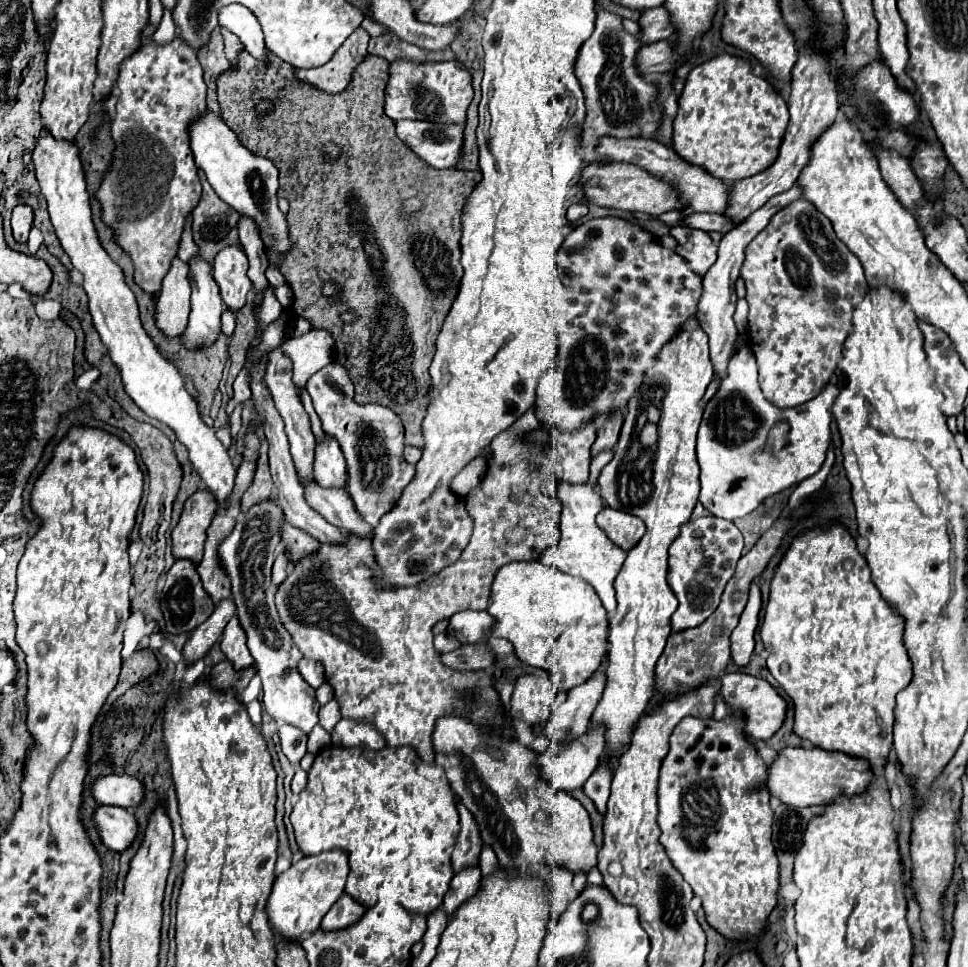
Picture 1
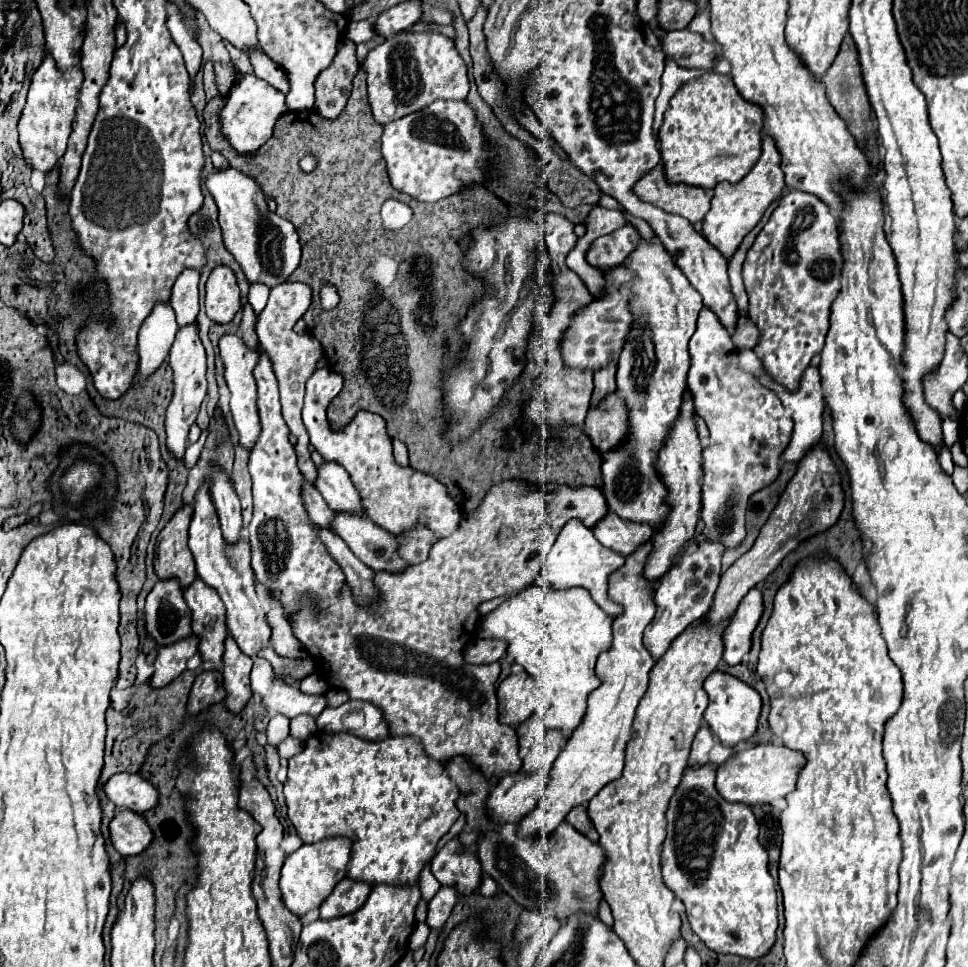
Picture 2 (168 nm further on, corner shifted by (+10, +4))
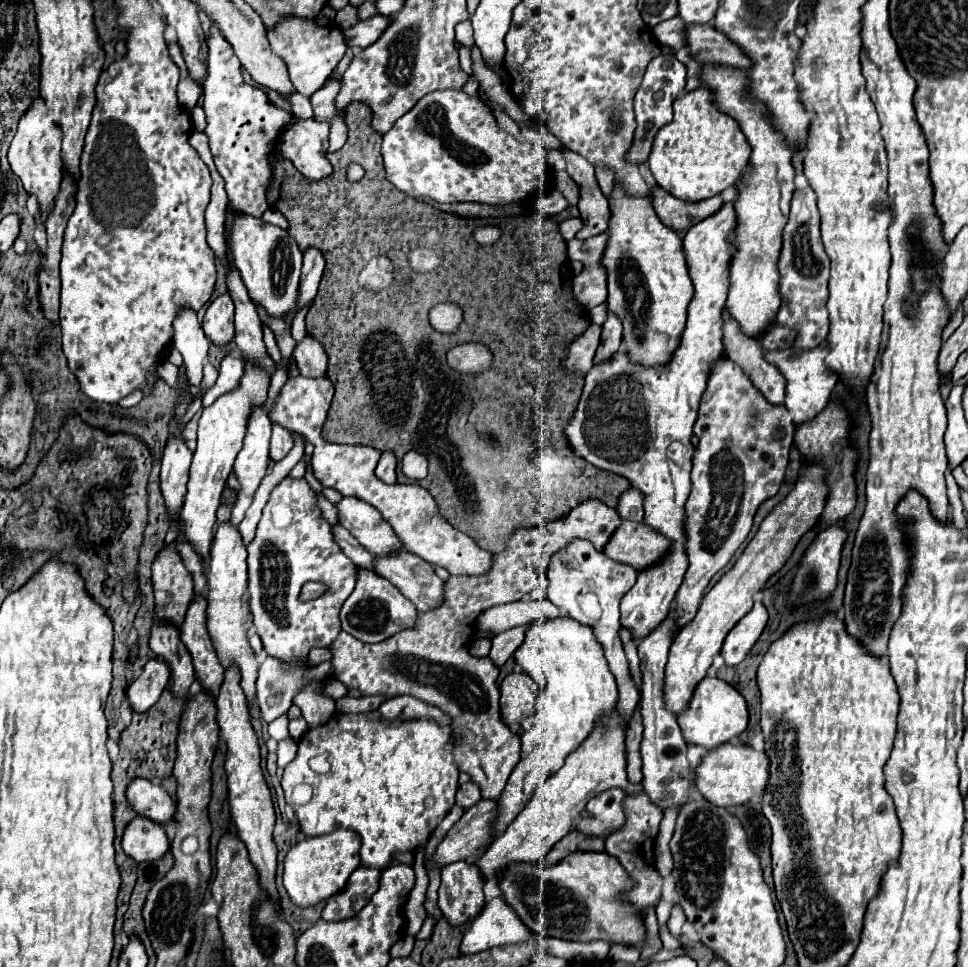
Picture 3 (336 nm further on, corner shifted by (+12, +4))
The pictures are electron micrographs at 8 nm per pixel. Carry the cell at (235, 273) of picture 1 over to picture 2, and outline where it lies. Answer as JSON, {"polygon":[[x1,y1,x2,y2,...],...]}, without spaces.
{"polygon":[[217,266,207,280,205,312,211,322,227,324,233,320,237,310,241,310,241,300,235,274,225,266]]}

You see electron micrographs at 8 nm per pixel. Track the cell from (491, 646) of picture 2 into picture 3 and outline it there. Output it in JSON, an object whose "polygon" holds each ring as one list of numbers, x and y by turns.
{"polygon":[[519,626,519,628,511,628,507,632,501,632,493,638,493,644,491,644,491,652,489,652,489,658,497,664,497,666,503,666,511,656,513,652,521,646,523,638,525,638,525,626]]}

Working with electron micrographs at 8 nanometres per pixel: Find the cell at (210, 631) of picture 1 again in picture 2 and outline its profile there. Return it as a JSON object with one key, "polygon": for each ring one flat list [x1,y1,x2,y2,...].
{"polygon":[[191,636,189,640,179,640,177,644,169,644,169,648,159,648,155,658,155,672,149,680,151,688,163,688,175,676,179,676,185,670,185,664,191,656,197,654,197,636]]}

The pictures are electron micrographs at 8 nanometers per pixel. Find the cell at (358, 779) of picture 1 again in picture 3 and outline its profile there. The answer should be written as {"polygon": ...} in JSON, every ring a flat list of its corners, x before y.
{"polygon":[[335,714,331,716,331,720,327,720,325,724,317,726,317,728,309,728,301,740,299,740,299,750,297,756,291,764,287,764,283,778,281,778,281,786,285,790,285,801,293,806,293,812,299,820,299,828,305,836,321,836,321,834,329,834,337,828,347,828,359,834,361,838,361,864,369,866,369,868,377,868,377,870,385,870,389,868,395,858,393,854,397,852,415,852,419,846,425,846,431,832,439,826,439,822,449,814,449,810,455,806,455,792,459,788,457,784,457,766,453,762,453,758,447,752,447,744,449,742,449,730,431,722,431,720,411,720,411,722,381,722,379,716,371,716,371,714]]}

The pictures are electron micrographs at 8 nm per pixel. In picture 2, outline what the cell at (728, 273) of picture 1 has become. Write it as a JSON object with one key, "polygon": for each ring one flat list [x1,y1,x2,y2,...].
{"polygon":[[703,308,697,320,697,330,689,340,689,356,691,356,691,368,689,368,689,380,687,386,693,392,697,414,705,420,709,428,709,444,703,448,703,490,701,490,701,520,703,528,701,534,711,540,719,542,725,550,737,548,745,538,745,512,749,498,759,492,761,488,773,484,779,476,779,464,781,454,789,444,793,422,785,414,783,404,779,396,761,386,753,376,743,372,737,362,737,348,731,342,731,336,717,324,717,316,709,312,709,308]]}

